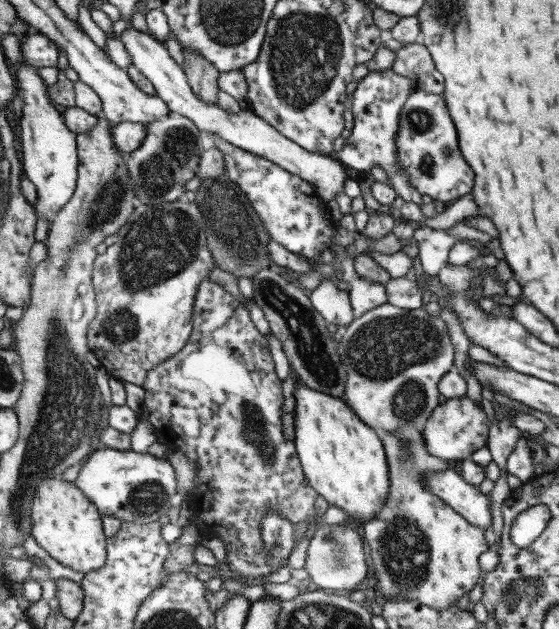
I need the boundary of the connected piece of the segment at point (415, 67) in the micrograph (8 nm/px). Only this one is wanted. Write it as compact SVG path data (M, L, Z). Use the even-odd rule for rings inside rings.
M421 42L407 43L397 50L393 70L400 76L407 76L416 90L428 90L443 96L446 90L446 79L436 68L433 55Z

